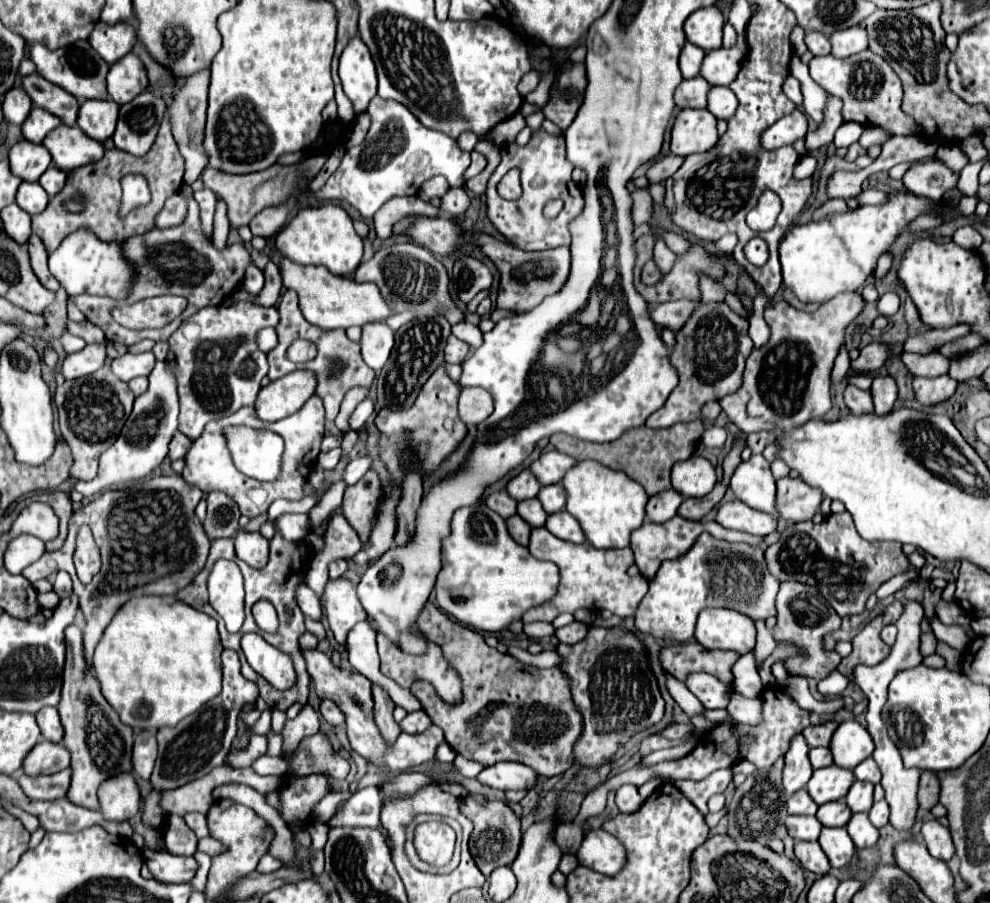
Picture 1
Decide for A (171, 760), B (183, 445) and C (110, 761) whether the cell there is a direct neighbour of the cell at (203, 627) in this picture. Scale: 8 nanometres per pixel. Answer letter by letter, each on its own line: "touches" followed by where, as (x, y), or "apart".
A: touches (206, 701)
B: apart
C: touches (108, 701)

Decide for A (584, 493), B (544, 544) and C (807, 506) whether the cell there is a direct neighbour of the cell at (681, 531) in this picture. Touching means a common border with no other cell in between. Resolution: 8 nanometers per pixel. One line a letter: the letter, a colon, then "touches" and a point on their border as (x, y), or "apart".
A: touches (635, 529)
B: touches (633, 554)
C: apart

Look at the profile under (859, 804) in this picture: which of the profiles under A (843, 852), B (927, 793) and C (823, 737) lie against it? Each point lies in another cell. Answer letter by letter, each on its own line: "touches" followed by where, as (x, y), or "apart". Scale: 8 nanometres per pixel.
A: apart
B: apart
C: apart

